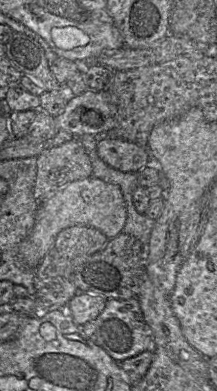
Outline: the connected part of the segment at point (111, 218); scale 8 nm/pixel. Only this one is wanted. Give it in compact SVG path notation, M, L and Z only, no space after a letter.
M93 176L73 181L40 204L31 233L19 245L19 261L36 270L61 230L84 225L98 229L111 239L123 232L126 219L126 203L118 185Z

